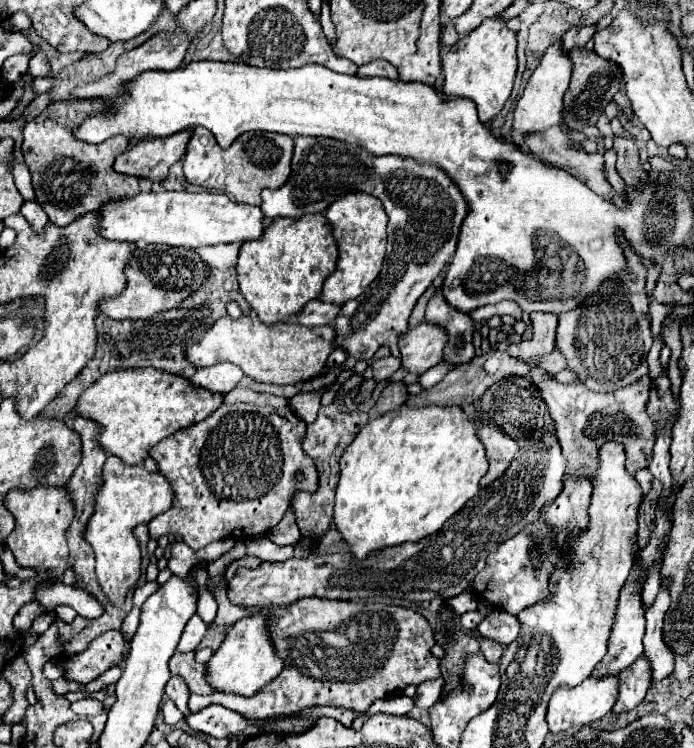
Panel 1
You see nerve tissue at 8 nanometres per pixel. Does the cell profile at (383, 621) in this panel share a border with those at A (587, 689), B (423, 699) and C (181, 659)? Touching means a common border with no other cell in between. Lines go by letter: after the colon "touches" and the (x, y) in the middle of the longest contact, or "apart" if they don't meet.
A: apart
B: touches (429, 679)
C: touches (202, 694)

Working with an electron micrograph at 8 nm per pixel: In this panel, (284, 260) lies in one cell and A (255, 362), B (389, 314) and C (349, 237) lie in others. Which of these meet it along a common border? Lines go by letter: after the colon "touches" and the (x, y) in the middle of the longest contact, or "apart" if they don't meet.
A: touches (272, 324)
B: touches (296, 217)
C: touches (337, 249)

